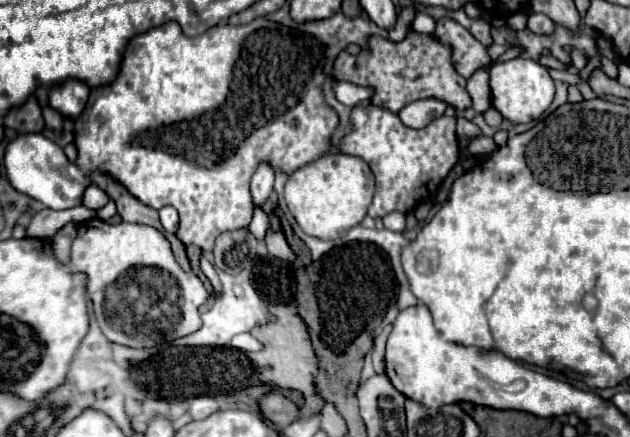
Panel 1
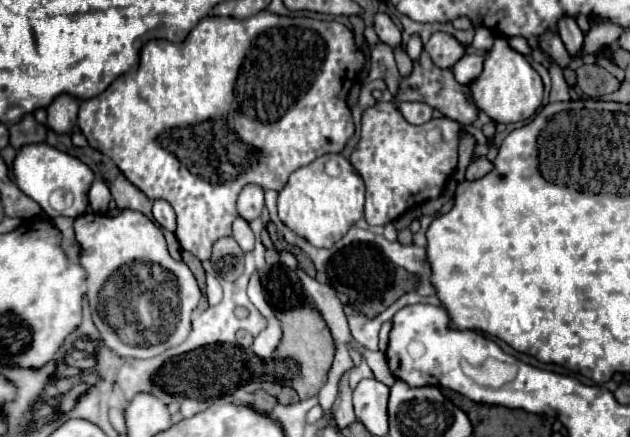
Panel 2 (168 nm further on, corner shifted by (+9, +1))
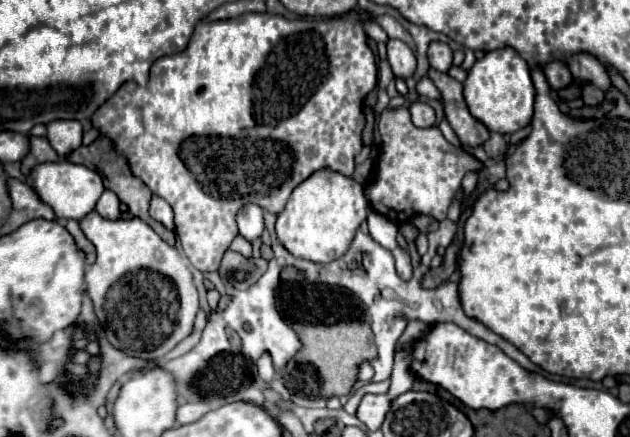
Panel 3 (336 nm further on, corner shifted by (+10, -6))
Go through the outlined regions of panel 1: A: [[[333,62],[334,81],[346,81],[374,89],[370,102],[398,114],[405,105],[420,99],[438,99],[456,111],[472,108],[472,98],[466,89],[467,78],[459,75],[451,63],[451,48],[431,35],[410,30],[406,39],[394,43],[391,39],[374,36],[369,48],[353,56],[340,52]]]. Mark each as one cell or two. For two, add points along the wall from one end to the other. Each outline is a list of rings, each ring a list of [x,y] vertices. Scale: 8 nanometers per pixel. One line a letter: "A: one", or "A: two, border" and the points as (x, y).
A: one

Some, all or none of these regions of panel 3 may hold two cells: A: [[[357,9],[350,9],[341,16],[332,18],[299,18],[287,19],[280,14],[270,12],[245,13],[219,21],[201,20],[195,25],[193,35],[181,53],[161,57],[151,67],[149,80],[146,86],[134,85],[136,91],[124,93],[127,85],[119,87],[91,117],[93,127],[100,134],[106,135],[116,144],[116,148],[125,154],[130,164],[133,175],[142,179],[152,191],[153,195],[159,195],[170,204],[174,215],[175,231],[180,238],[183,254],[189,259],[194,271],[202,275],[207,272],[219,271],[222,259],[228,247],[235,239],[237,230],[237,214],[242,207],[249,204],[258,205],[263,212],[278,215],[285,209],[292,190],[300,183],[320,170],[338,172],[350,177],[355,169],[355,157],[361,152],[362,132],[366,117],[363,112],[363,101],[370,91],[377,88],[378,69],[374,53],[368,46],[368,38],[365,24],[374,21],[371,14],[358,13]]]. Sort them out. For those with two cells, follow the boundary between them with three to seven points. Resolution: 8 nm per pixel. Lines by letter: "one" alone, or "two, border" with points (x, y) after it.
A: one

